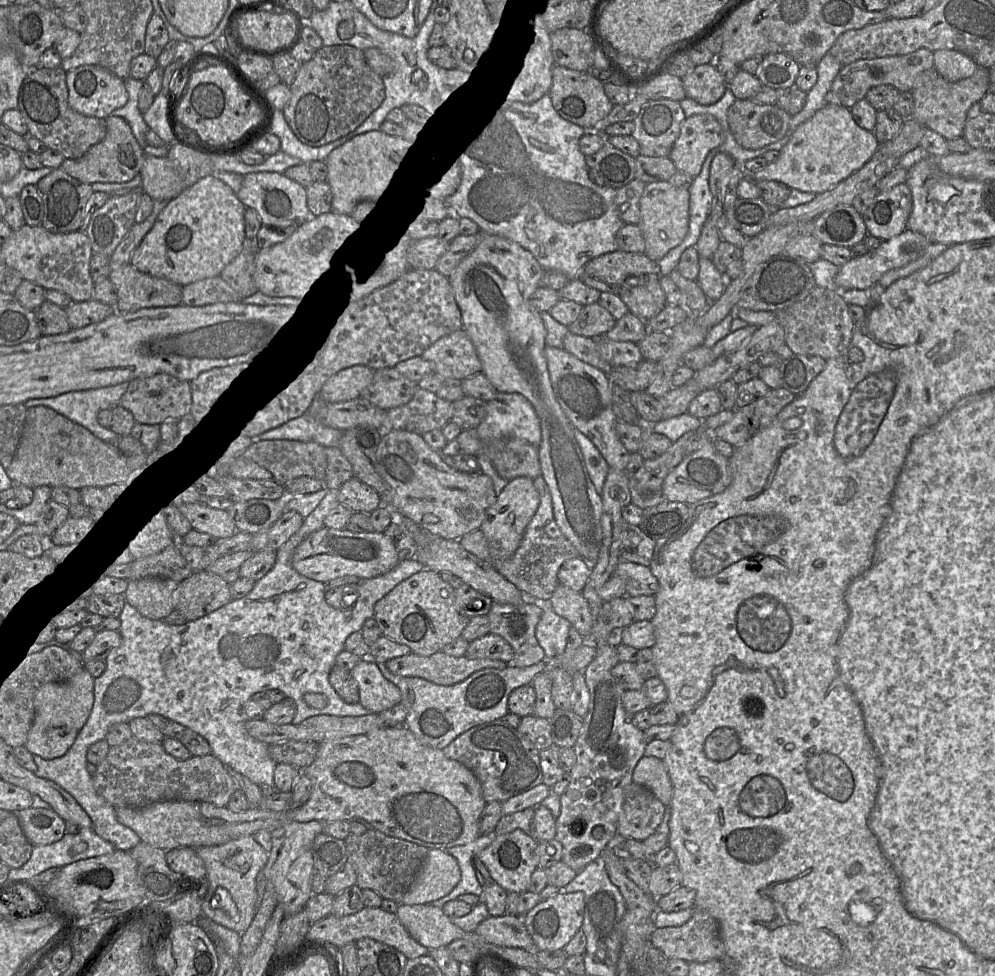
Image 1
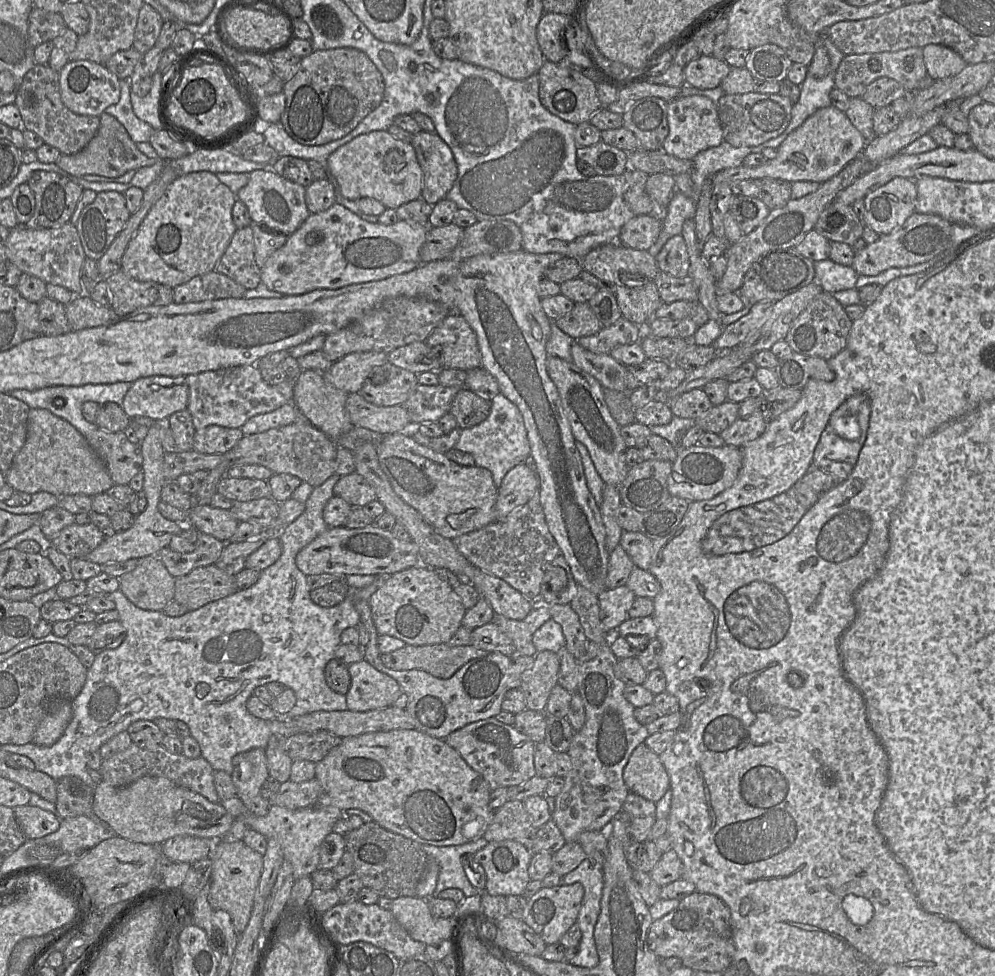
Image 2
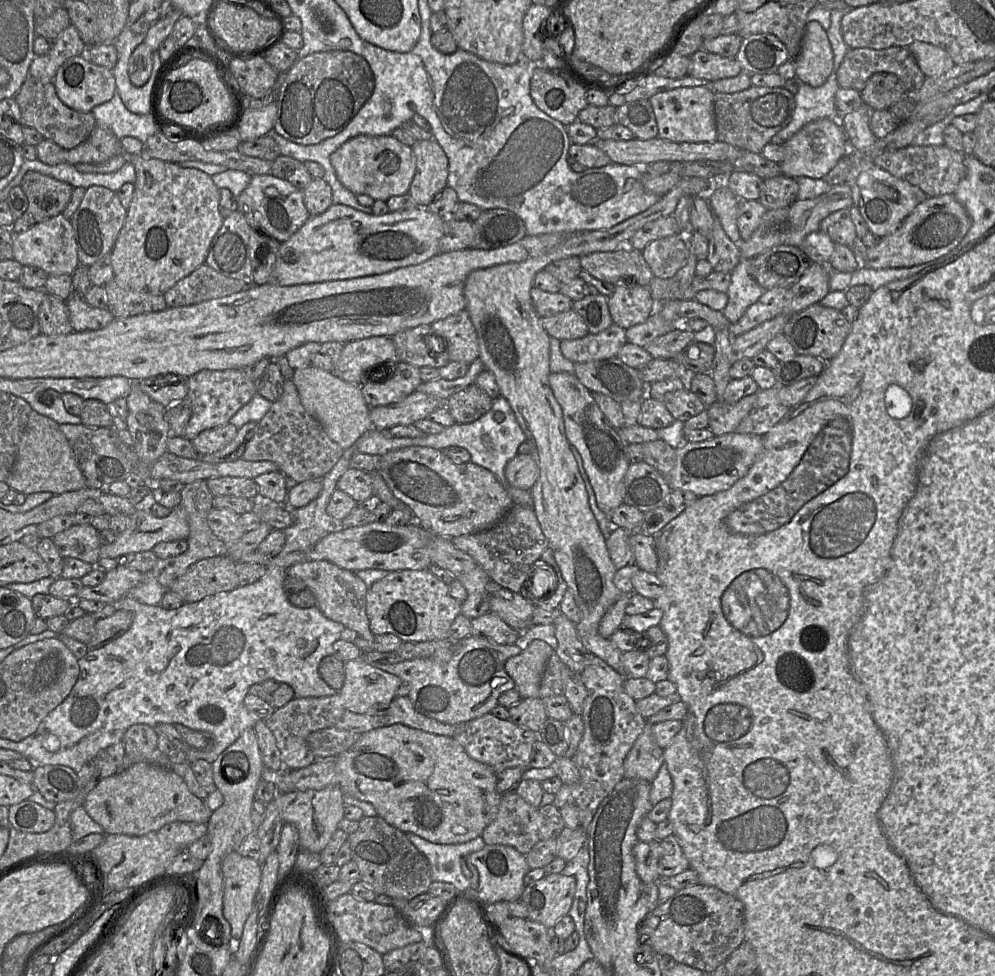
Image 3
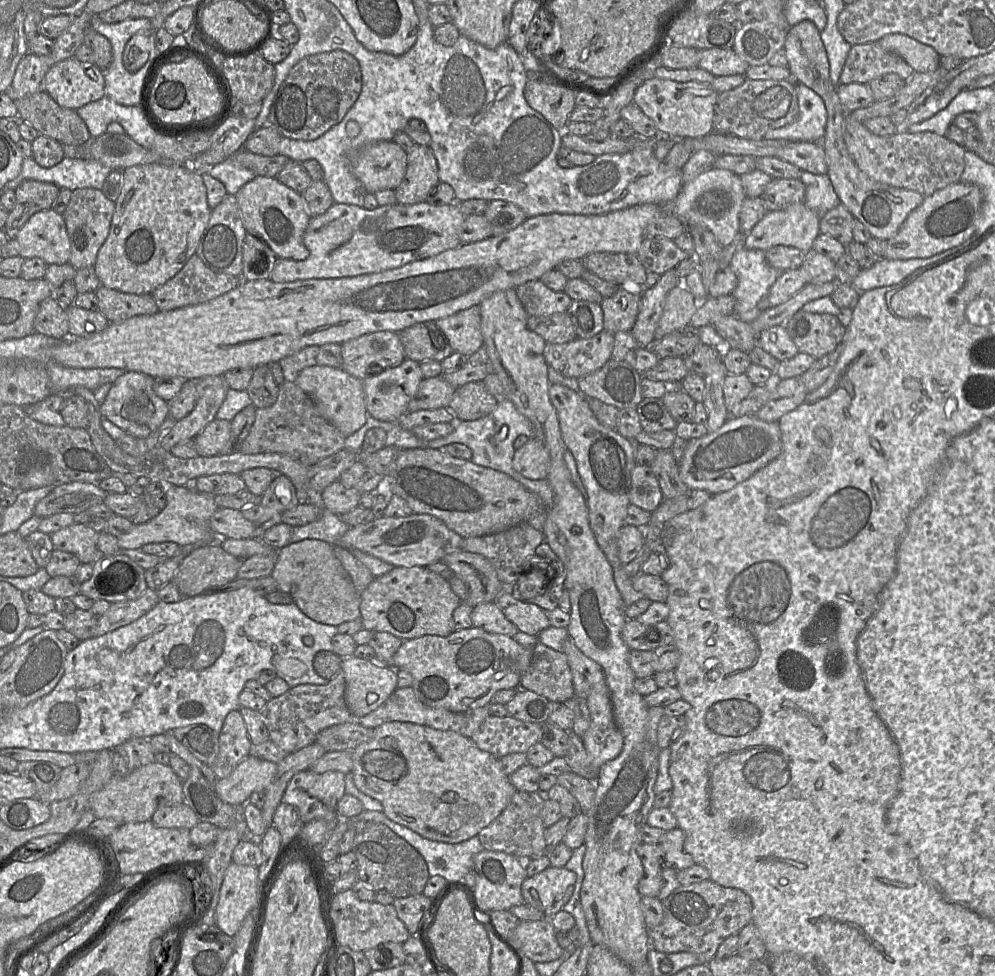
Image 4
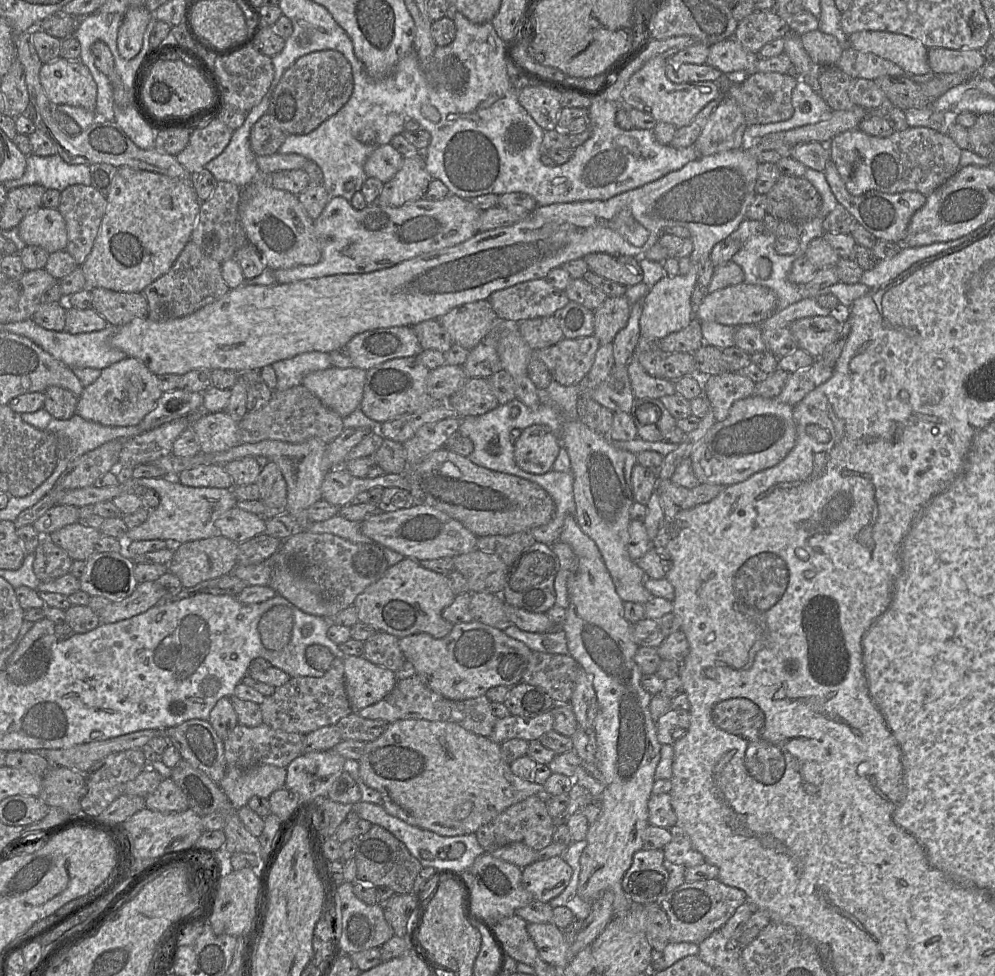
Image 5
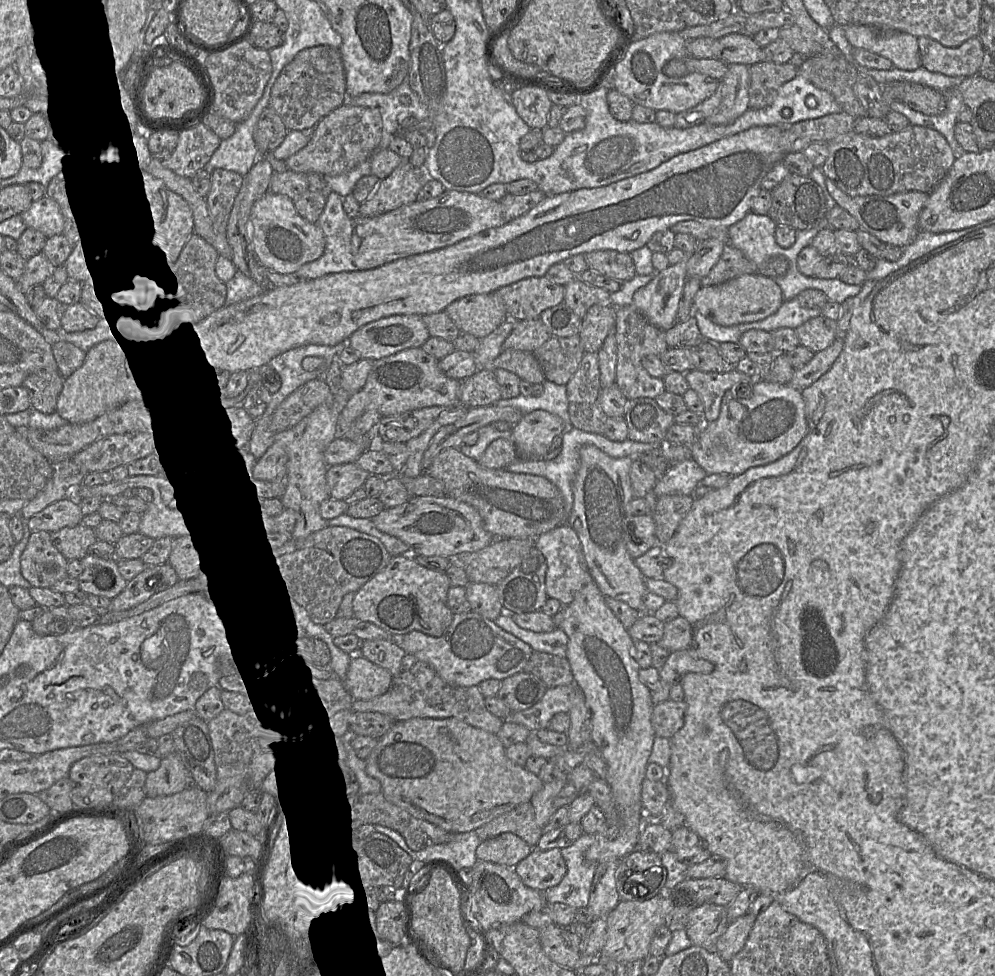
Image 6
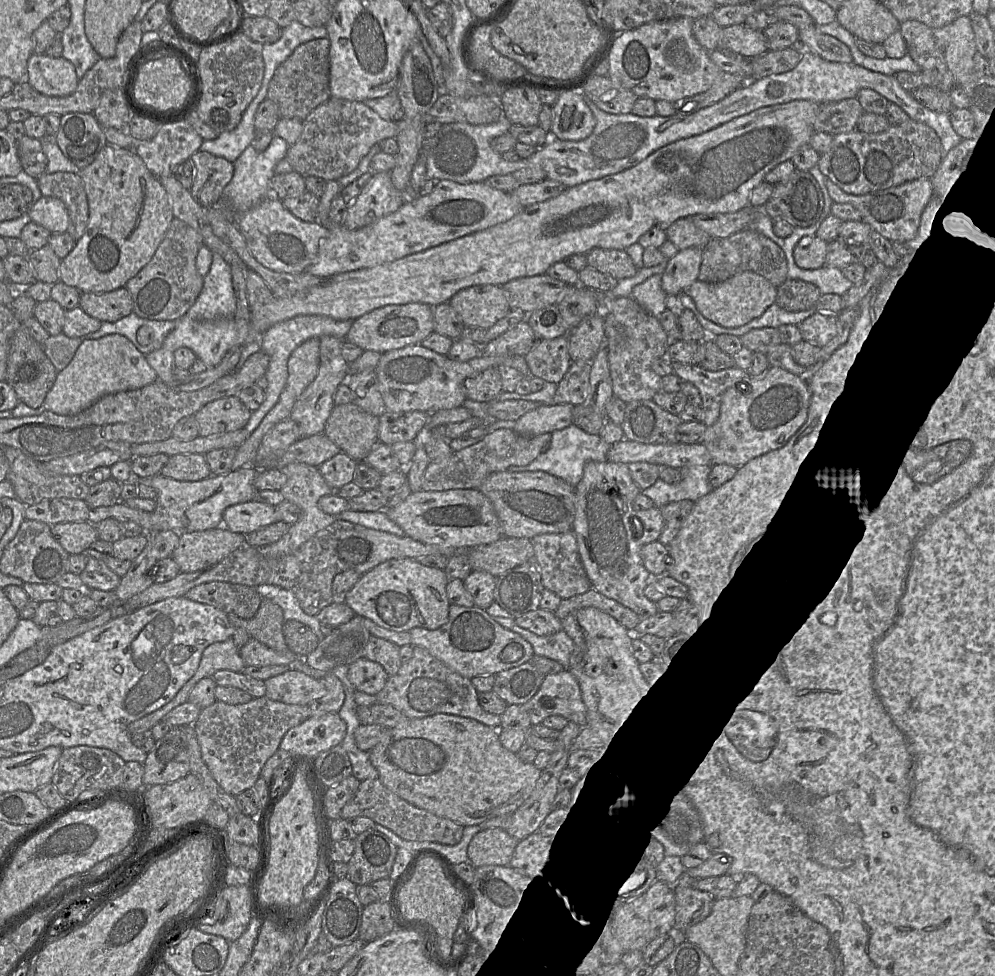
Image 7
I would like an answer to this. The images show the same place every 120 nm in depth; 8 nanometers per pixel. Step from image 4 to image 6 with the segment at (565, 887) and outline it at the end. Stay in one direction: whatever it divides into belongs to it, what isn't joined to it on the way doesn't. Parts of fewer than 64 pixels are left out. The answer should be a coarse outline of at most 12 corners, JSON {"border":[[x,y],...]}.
{"border":[[561,849],[531,853],[514,868],[539,892],[567,872]]}

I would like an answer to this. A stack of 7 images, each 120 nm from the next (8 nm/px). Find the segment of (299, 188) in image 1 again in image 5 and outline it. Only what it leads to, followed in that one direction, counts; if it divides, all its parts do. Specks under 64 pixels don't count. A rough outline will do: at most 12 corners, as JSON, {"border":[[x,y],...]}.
{"border":[[255,179],[240,222],[267,270],[320,260],[296,195]]}

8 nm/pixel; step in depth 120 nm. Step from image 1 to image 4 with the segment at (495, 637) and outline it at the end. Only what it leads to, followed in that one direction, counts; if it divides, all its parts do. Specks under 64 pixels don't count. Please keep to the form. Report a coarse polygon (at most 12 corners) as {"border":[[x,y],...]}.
{"border":[[495,602],[472,610],[473,627],[513,637],[519,630]]}

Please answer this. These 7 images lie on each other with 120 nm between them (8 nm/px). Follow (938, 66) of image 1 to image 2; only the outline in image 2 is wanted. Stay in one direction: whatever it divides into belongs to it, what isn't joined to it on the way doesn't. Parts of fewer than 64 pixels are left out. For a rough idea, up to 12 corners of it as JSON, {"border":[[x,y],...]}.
{"border":[[941,44],[924,46],[928,76],[957,75],[967,66],[961,55]]}

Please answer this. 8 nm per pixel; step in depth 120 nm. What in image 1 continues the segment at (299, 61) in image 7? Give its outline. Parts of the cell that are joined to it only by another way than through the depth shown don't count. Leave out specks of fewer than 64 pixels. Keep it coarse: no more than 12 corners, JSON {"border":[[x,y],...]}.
{"border":[[323,46],[289,86],[285,120],[320,147],[386,97],[362,50]]}

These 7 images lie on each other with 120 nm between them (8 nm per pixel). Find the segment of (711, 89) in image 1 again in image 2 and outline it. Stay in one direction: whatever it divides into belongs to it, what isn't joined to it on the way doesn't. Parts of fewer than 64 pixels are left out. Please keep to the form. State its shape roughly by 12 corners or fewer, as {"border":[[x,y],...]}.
{"border":[[700,55],[684,67],[697,89],[721,85],[731,69],[725,60]]}

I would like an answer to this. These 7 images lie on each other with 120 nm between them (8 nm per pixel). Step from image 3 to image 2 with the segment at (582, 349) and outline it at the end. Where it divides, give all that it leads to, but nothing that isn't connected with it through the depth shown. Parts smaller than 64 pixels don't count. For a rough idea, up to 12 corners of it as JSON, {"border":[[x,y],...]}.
{"border":[[621,317],[578,344],[595,354],[639,342],[643,328]]}

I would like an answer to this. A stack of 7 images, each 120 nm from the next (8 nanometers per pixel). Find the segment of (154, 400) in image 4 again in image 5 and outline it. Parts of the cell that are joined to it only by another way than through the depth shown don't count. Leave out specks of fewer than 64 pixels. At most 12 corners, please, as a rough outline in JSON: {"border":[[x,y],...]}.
{"border":[[127,356],[84,387],[76,414],[134,426],[156,407],[159,377]]}

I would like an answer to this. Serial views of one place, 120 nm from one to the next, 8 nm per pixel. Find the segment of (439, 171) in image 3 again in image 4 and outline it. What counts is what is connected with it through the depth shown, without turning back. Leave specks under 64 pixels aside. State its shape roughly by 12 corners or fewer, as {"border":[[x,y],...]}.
{"border":[[415,144],[395,204],[425,201],[439,183],[429,146]]}

